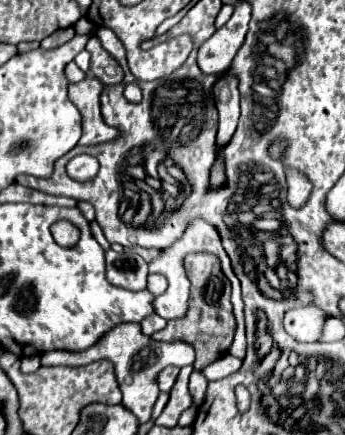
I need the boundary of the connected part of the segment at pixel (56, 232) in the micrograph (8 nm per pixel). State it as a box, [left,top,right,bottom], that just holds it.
[51,220,80,247]

